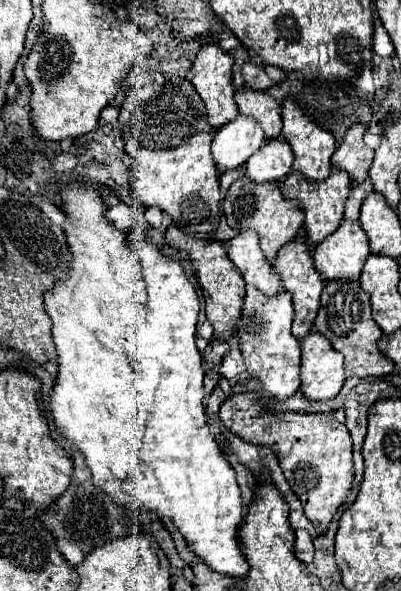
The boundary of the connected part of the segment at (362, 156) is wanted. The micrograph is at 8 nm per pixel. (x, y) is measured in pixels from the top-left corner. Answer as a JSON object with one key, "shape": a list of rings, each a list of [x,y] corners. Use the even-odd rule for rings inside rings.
{"shape":[[[353,125],[331,157],[331,165],[335,169],[347,171],[351,183],[363,183],[373,163],[373,149],[363,143],[363,135],[365,127]]]}

